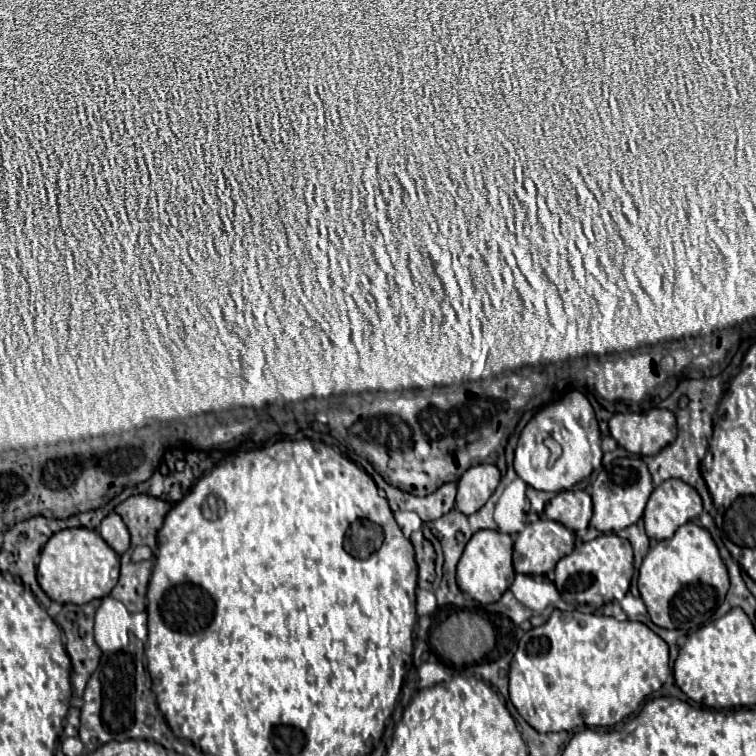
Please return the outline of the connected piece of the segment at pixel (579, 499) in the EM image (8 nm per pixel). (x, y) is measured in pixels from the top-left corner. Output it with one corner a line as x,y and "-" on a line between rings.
584,490
560,491
552,501
546,503
546,517
562,523
570,531
586,529
589,526
593,503

